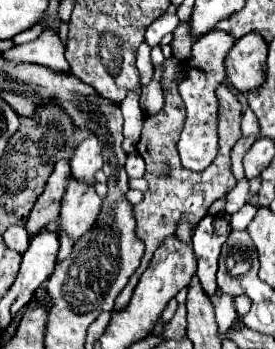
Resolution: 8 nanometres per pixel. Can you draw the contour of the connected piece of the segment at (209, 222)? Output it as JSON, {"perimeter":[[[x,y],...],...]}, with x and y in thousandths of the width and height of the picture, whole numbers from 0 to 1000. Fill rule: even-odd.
{"perimeter":[[[745,619],[702,665],[702,716],[724,745],[724,768],[709,785],[738,819],[738,837],[760,854],[782,848],[796,831],[782,808],[789,739],[833,665],[840,665],[833,636],[804,636],[796,619]]]}

